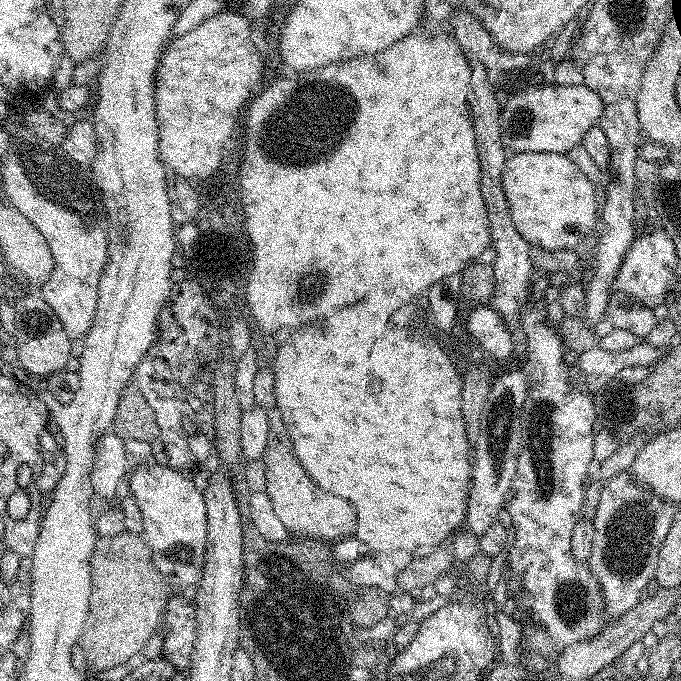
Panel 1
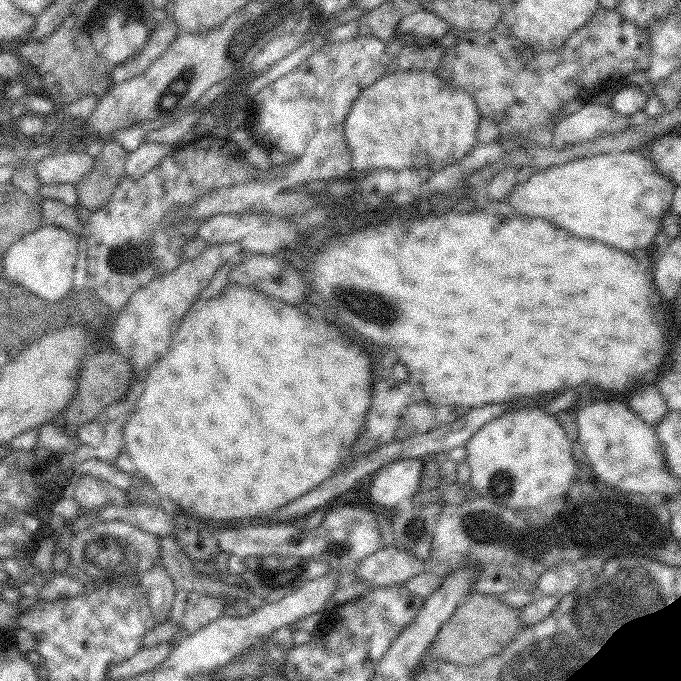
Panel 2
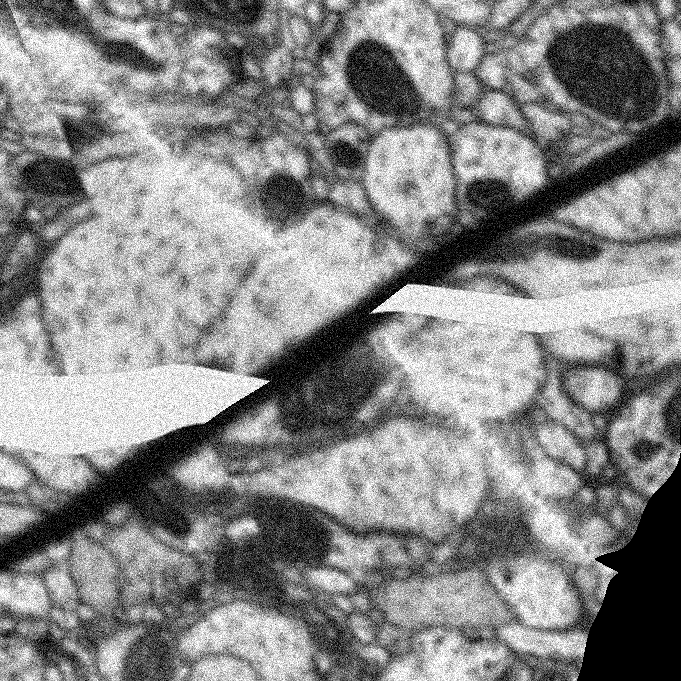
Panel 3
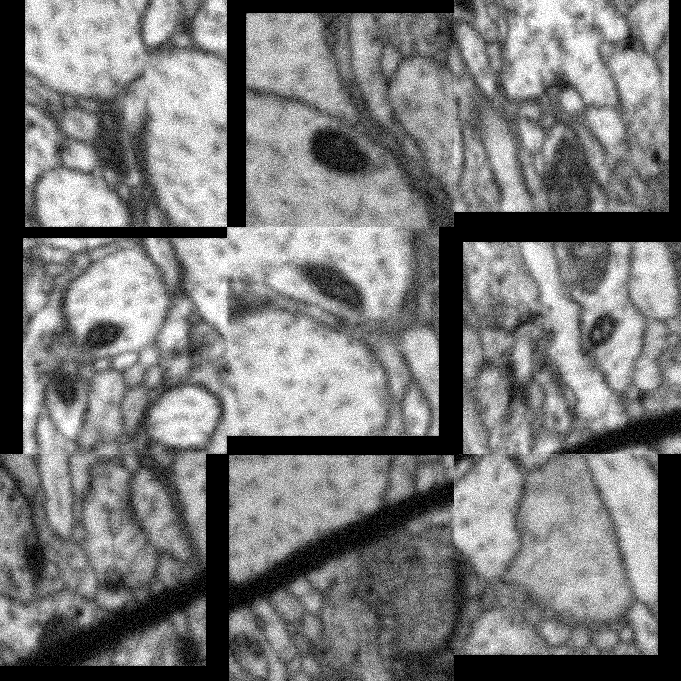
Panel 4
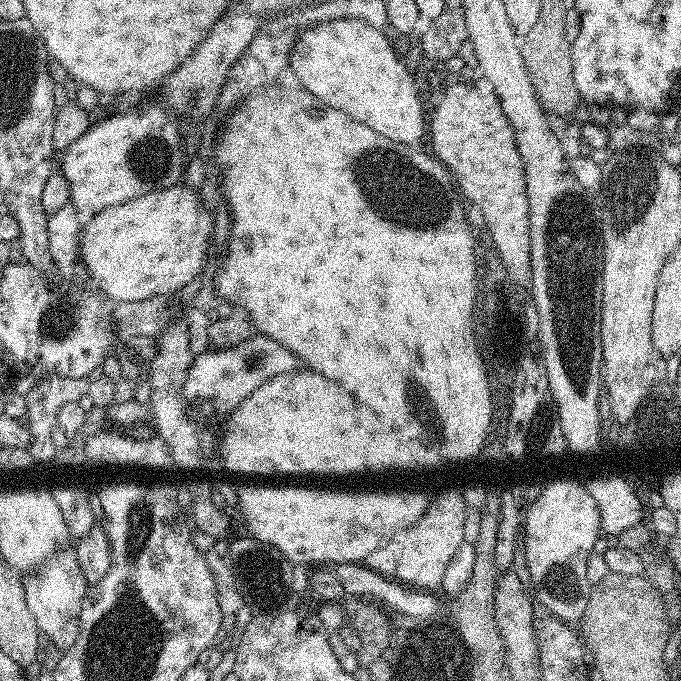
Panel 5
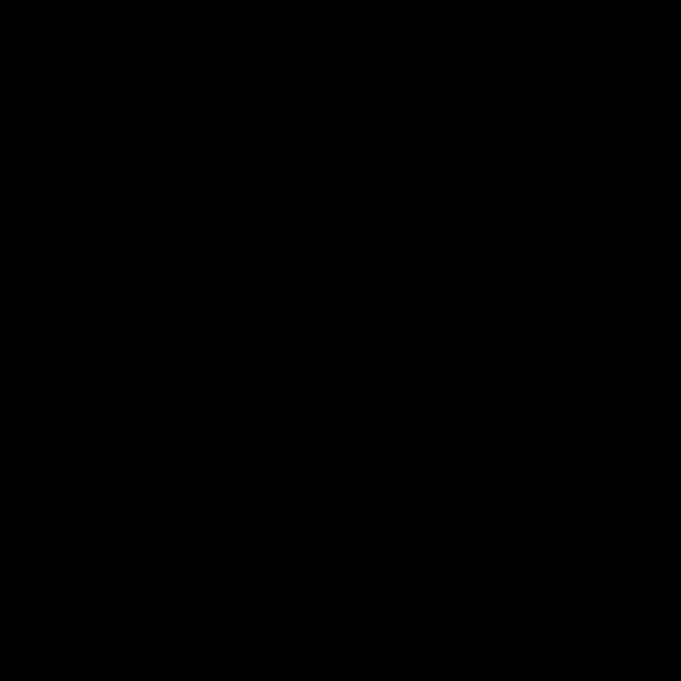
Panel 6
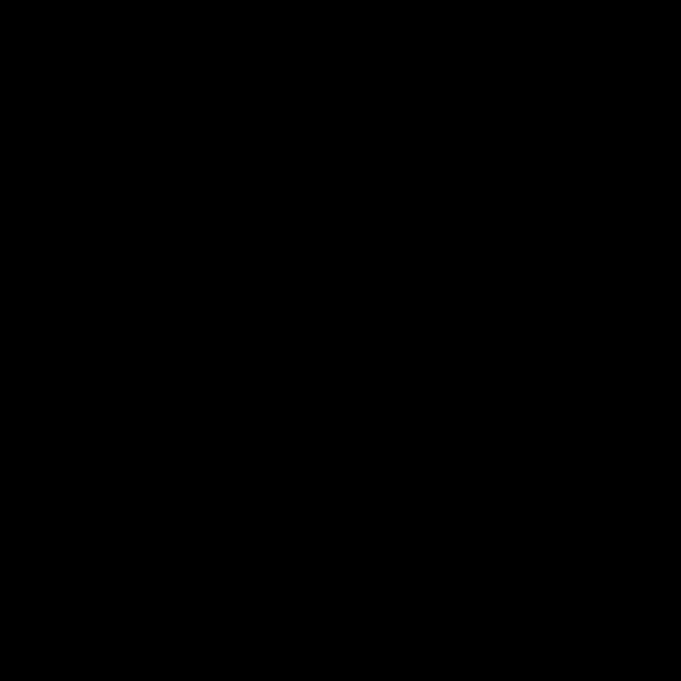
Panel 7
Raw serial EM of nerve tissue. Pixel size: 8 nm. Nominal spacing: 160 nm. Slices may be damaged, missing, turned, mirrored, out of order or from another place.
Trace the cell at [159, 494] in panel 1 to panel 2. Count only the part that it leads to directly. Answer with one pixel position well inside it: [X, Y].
[43, 260]

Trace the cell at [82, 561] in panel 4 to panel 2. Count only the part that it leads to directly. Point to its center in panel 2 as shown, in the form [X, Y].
[179, 568]

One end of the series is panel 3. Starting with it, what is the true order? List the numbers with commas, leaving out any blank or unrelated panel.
3, 5, 1, 4, 2

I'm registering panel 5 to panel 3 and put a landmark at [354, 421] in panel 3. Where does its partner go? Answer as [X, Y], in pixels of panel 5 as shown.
[462, 184]

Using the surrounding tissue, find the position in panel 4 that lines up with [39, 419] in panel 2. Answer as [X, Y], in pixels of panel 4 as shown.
[347, 674]

